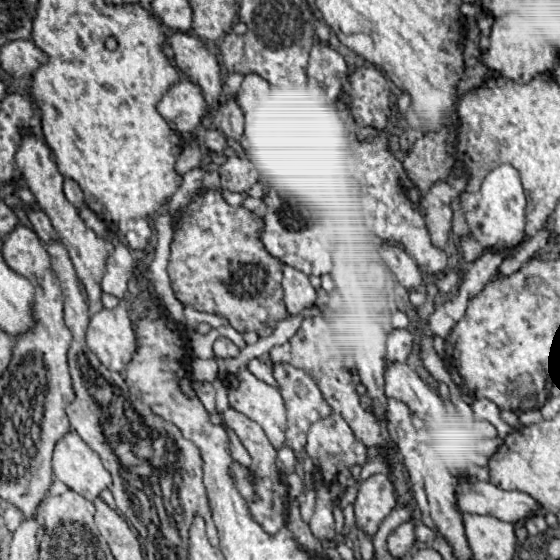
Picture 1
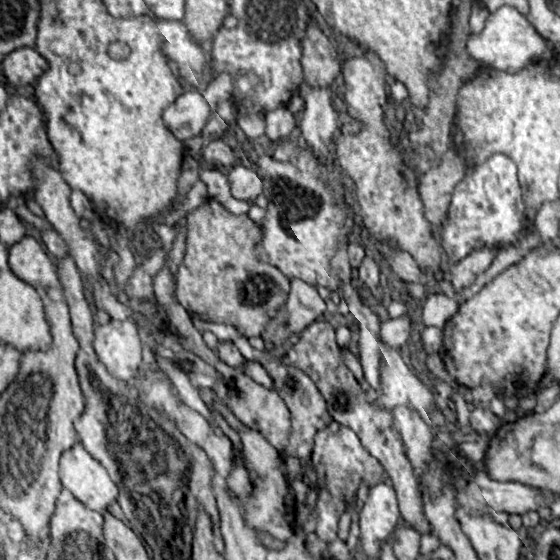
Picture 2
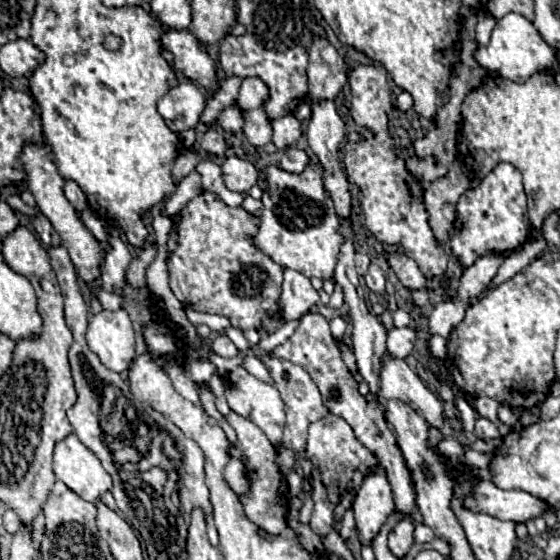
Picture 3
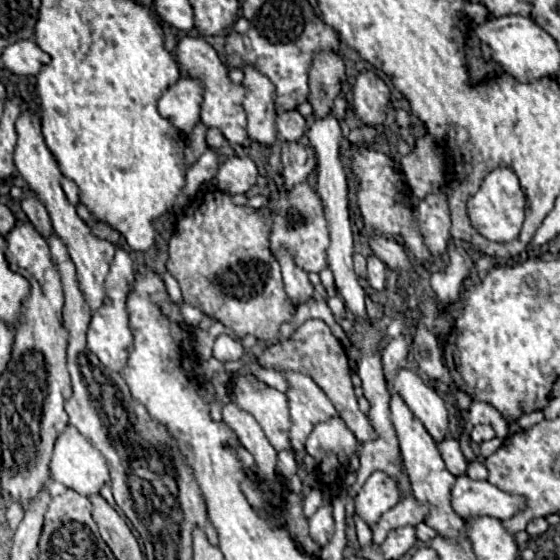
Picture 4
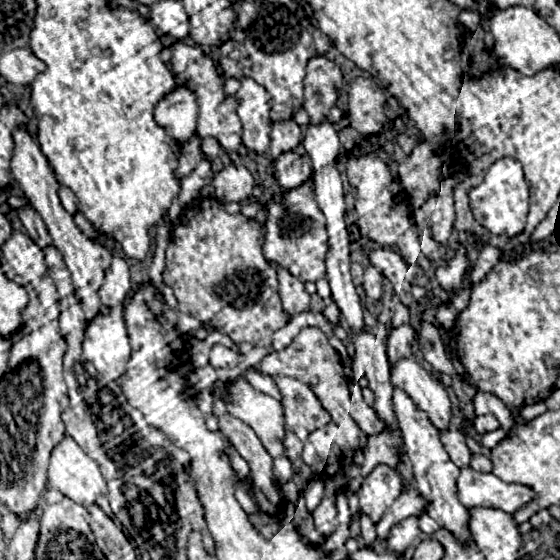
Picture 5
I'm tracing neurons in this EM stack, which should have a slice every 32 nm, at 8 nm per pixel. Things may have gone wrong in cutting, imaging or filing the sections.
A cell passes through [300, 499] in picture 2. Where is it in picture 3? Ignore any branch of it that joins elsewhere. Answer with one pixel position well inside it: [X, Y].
[295, 483]

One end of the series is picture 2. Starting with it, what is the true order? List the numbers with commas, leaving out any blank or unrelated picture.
2, 3, 1, 5, 4

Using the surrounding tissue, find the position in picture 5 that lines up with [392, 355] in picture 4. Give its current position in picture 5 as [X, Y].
[396, 347]

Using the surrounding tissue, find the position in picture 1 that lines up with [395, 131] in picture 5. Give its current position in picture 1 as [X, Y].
[399, 123]

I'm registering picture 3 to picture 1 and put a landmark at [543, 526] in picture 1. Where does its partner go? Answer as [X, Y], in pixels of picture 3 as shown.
[543, 526]

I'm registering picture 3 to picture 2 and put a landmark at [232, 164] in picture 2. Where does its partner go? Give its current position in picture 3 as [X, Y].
[226, 156]

